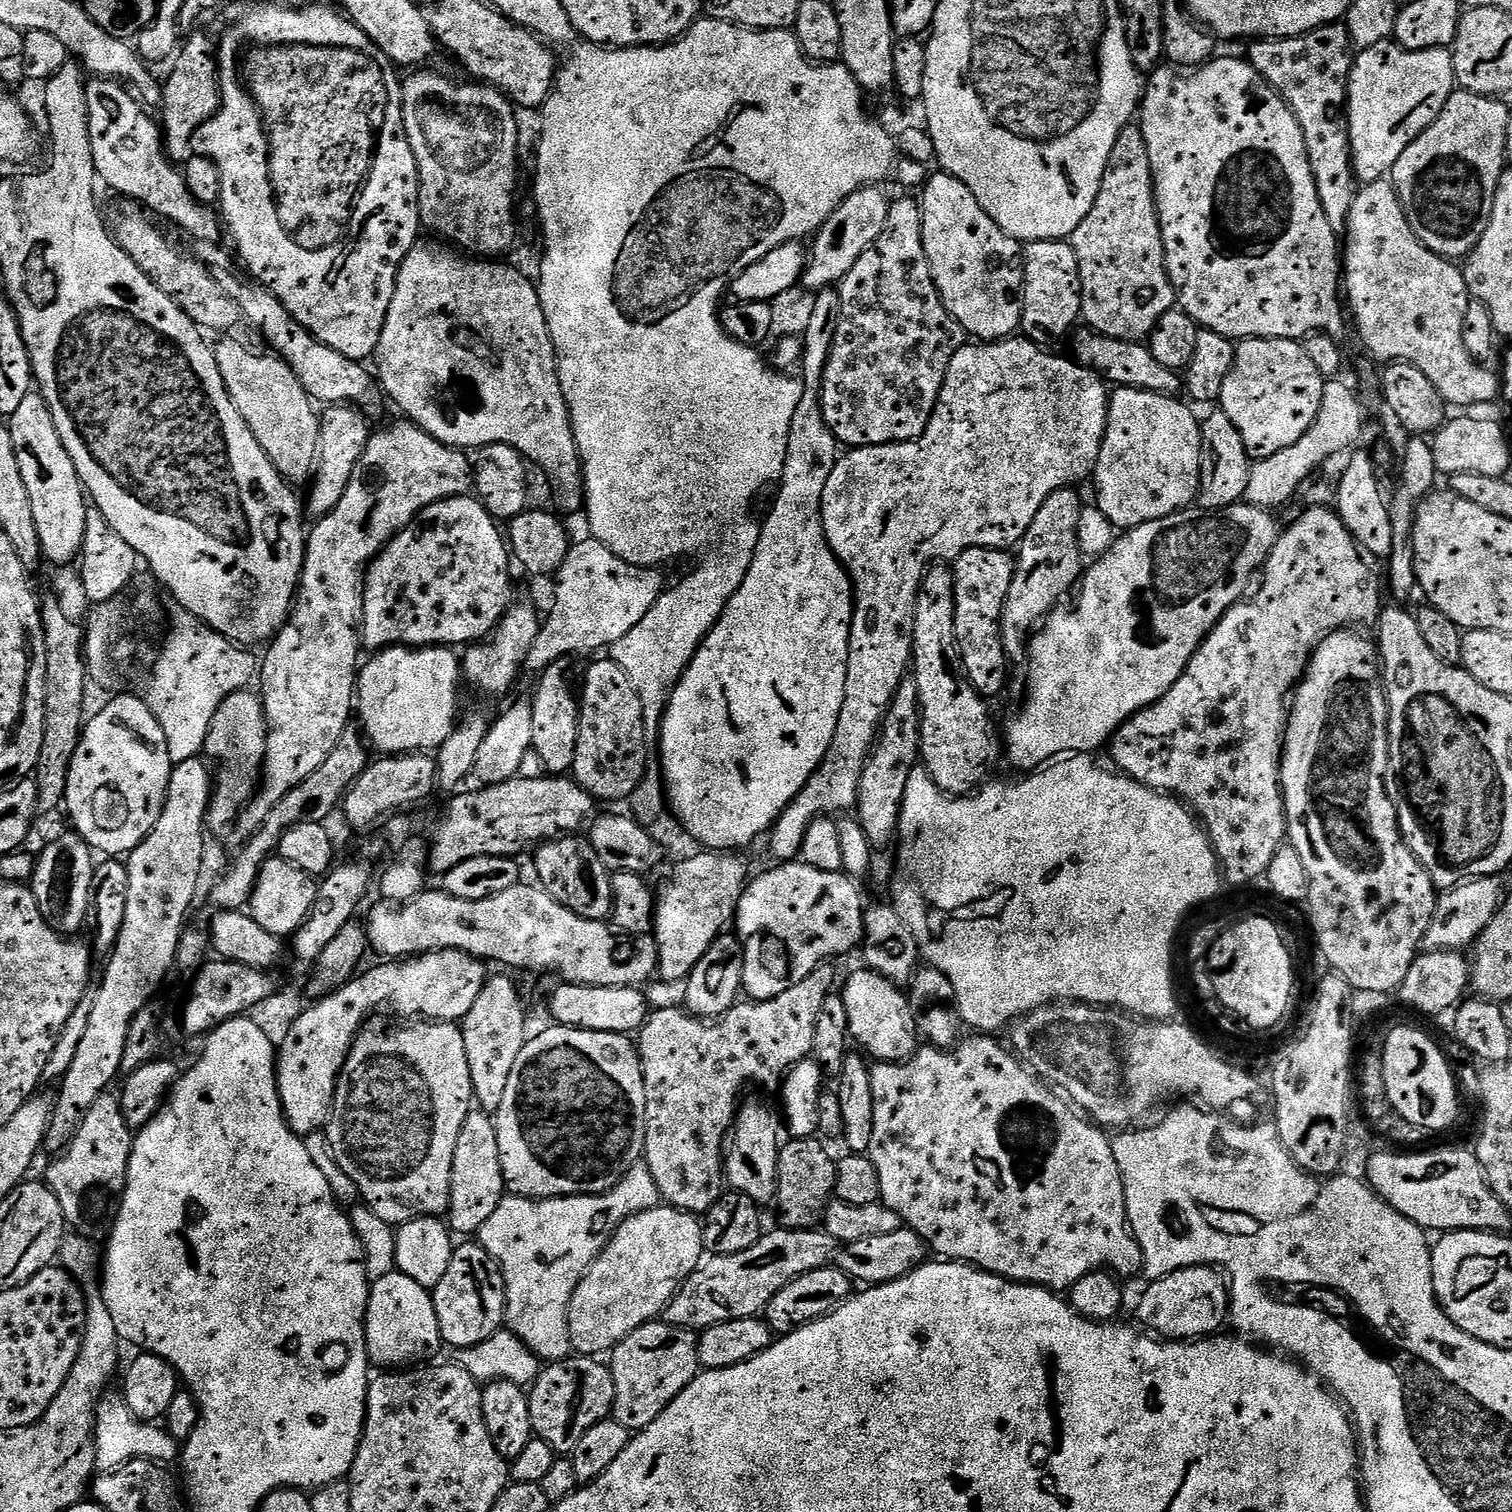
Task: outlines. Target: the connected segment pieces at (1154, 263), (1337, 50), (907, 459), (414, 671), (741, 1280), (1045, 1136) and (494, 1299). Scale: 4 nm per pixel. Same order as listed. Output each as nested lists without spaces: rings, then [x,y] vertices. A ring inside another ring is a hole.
[[[1129,126],[1118,134],[1118,142],[1114,142],[1114,150],[1110,150],[1110,162],[1106,162],[1098,198],[1090,214],[1086,214],[1086,218],[1082,218],[1080,225],[1072,231],[1070,243],[1078,258],[1082,278],[1080,315],[1087,327],[1110,338],[1143,341],[1152,335],[1162,316],[1177,307],[1176,291],[1166,270],[1150,153],[1146,150],[1146,138],[1139,126]]]
[[[1347,23],[1327,24],[1304,36],[1291,36],[1285,40],[1254,40],[1247,48],[1248,63],[1252,64],[1260,77],[1288,103],[1290,110],[1298,118],[1298,126],[1302,126],[1308,157],[1318,186],[1318,196],[1330,226],[1337,230],[1347,229],[1350,208],[1354,206],[1354,198],[1358,191],[1358,181],[1352,169],[1348,129],[1348,79],[1354,59],[1354,45],[1348,33]]]
[[[1009,338],[1007,340],[994,340],[991,342],[968,342],[964,347],[958,350],[958,354],[954,354],[954,358],[950,358],[950,370],[946,370],[946,382],[942,386],[942,394],[940,401],[936,403],[934,414],[930,418],[930,422],[926,426],[926,430],[917,438],[910,442],[902,442],[901,444],[883,444],[882,446],[866,446],[865,448],[854,448],[844,453],[837,459],[834,470],[830,470],[830,478],[826,478],[826,490],[822,490],[822,510],[820,517],[824,523],[824,537],[830,546],[830,550],[838,557],[840,563],[843,564],[848,576],[852,580],[852,591],[854,593],[854,607],[852,609],[852,625],[850,626],[850,646],[848,647],[848,665],[846,666],[846,698],[842,698],[842,714],[838,714],[838,730],[834,730],[834,738],[830,750],[825,754],[823,762],[818,765],[816,772],[806,782],[806,786],[799,792],[796,799],[789,804],[786,811],[784,811],[776,823],[770,829],[770,837],[772,836],[772,852],[780,862],[792,862],[799,857],[800,847],[804,844],[804,839],[808,833],[808,827],[811,826],[812,821],[819,820],[825,814],[836,814],[832,812],[840,812],[839,814],[847,813],[849,810],[855,809],[856,799],[858,798],[858,788],[862,782],[862,774],[864,768],[868,765],[868,758],[872,755],[872,749],[875,748],[877,739],[880,734],[880,725],[884,722],[884,715],[887,714],[888,708],[892,705],[896,691],[900,689],[900,685],[904,683],[906,677],[909,675],[912,667],[912,635],[914,634],[914,610],[916,609],[916,599],[918,598],[918,590],[920,583],[924,577],[926,569],[933,562],[954,562],[957,558],[967,550],[967,548],[999,548],[1001,550],[1012,550],[1019,545],[1020,541],[1024,539],[1026,530],[1030,530],[1030,522],[1034,522],[1034,517],[1038,515],[1038,509],[1042,507],[1042,502],[1046,502],[1046,498],[1050,498],[1050,494],[1054,494],[1054,490],[1062,490],[1063,488],[1070,488],[1073,486],[1080,486],[1084,479],[1091,477],[1096,471],[1096,463],[1098,462],[1098,454],[1102,450],[1102,442],[1106,434],[1106,422],[1108,421],[1108,402],[1110,399],[1110,388],[1097,372],[1090,368],[1083,368],[1081,364],[1076,363],[1075,359],[1069,358],[1067,355],[1055,356],[1052,350],[1045,350],[1041,345],[1034,343],[1027,338]]]
[[[397,646],[395,648],[385,648],[377,651],[376,656],[368,665],[365,663],[358,672],[358,683],[356,686],[356,696],[358,697],[358,720],[360,716],[360,724],[364,727],[363,735],[366,737],[367,743],[373,749],[377,748],[380,754],[403,754],[405,752],[418,752],[421,750],[438,750],[446,742],[446,738],[450,738],[453,728],[458,723],[458,715],[456,711],[460,708],[460,684],[462,685],[462,664],[455,656],[453,649],[448,646],[437,646],[435,648],[405,648]]]
[[[777,1226],[773,1232],[765,1231],[759,1242],[750,1250],[742,1250],[742,1254],[705,1259],[664,1308],[663,1323],[690,1328],[699,1334],[722,1322],[759,1317],[782,1286],[790,1286],[802,1274],[829,1267],[837,1251],[838,1241],[829,1232]]]
[[[972,1034],[969,1040],[968,1037],[961,1039],[951,1050],[920,1046],[904,1063],[876,1062],[871,1065],[874,1138],[870,1141],[870,1150],[866,1155],[874,1162],[874,1166],[878,1166],[878,1182],[882,1182],[881,1201],[890,1206],[890,1210],[894,1210],[898,1218],[902,1218],[905,1228],[914,1230],[928,1243],[935,1255],[936,1252],[940,1255],[937,1257],[948,1262],[971,1264],[974,1268],[981,1268],[983,1272],[1014,1280],[1017,1284],[1039,1284],[1042,1288],[1068,1290],[1079,1280],[1086,1278],[1086,1274],[1097,1270],[1107,1270],[1120,1278],[1139,1273],[1144,1267],[1144,1255],[1128,1222],[1122,1174],[1114,1158],[1109,1133],[1085,1119],[1063,1095],[1053,1091],[1019,1056],[1009,1051],[1005,1045],[1004,1048],[991,1035]]]
[[[464,1242],[461,1246],[453,1247],[453,1256],[446,1274],[438,1282],[436,1288],[431,1289],[433,1304],[437,1310],[438,1326],[441,1327],[443,1343],[453,1350],[478,1346],[478,1342],[486,1342],[494,1333],[501,1331],[506,1320],[508,1299],[506,1298],[506,1282],[504,1271],[500,1264],[478,1242]]]

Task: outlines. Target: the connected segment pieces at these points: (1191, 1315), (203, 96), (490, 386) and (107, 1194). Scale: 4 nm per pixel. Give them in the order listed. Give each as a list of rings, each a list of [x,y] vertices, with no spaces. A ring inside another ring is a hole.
[[[1211,1266],[1179,1268],[1147,1286],[1136,1304],[1136,1316],[1141,1320],[1139,1323],[1157,1337],[1181,1342],[1202,1340],[1217,1335],[1223,1329],[1220,1327],[1229,1323],[1230,1284]]]
[[[196,32],[182,47],[171,61],[172,73],[168,81],[162,84],[162,139],[169,161],[187,162],[194,155],[194,141],[197,130],[216,115],[220,109],[220,77],[218,75],[218,56],[214,44],[202,33]]]
[[[417,242],[410,250],[410,254],[406,254],[406,258],[398,270],[398,282],[394,286],[394,302],[390,302],[390,310],[386,314],[386,326],[382,326],[382,338],[380,345],[376,347],[376,356],[378,361],[380,360],[378,384],[383,395],[387,399],[389,396],[405,412],[417,424],[420,432],[430,434],[438,442],[451,448],[479,450],[487,444],[514,446],[535,467],[537,464],[544,471],[544,476],[548,479],[553,494],[556,495],[557,506],[555,505],[555,507],[561,513],[581,511],[584,508],[584,467],[580,461],[578,446],[574,442],[572,419],[568,413],[566,398],[562,394],[556,365],[556,351],[554,342],[550,338],[546,314],[542,310],[539,287],[533,281],[531,284],[518,269],[511,268],[508,264],[500,264],[504,262],[493,262],[488,258],[469,258],[467,255],[453,250],[447,243],[436,243],[440,244]]]
[[[105,1094],[86,1110],[78,1130],[48,1168],[46,1183],[62,1206],[64,1223],[73,1233],[91,1238],[111,1233],[126,1190],[134,1130],[122,1114],[119,1095]]]

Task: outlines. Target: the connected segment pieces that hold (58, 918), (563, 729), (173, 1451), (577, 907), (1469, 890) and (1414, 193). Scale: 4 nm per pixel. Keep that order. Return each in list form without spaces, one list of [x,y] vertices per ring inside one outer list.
[[[69,830],[65,836],[60,836],[57,840],[52,840],[44,849],[41,850],[40,856],[35,857],[36,869],[32,872],[30,887],[34,898],[38,902],[38,910],[42,910],[42,918],[53,928],[54,931],[62,936],[69,938],[75,937],[76,932],[84,924],[84,919],[89,919],[90,909],[94,904],[94,852],[89,847],[83,837],[76,834],[75,831]]]
[[[567,659],[555,660],[549,668],[539,673],[536,693],[531,693],[530,696],[534,714],[532,748],[538,750],[538,758],[542,758],[545,773],[554,776],[571,773],[574,750],[578,750],[580,705],[577,685],[572,685],[572,680],[568,677],[568,664]]]
[[[105,1395],[96,1410],[95,1422],[96,1467],[100,1472],[113,1472],[132,1460],[169,1462],[181,1455],[181,1445],[156,1422],[139,1420],[128,1408],[123,1395]]]
[[[564,834],[554,840],[546,840],[535,849],[536,872],[540,875],[539,883],[544,891],[549,892],[559,904],[566,906],[566,910],[574,910],[582,918],[607,921],[612,915],[612,878],[613,873],[598,858],[587,839],[580,834]]]
[[[1499,875],[1468,878],[1449,892],[1441,891],[1436,898],[1434,918],[1430,918],[1423,947],[1430,952],[1464,952],[1471,949],[1504,903],[1506,889],[1500,879]]]
[[[1457,90],[1442,114],[1394,162],[1390,182],[1396,188],[1414,234],[1434,254],[1463,261],[1482,242],[1494,214],[1494,194],[1506,171],[1508,108],[1503,99]]]

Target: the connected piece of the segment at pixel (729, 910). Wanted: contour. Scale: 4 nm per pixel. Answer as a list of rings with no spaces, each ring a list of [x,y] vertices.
[[[702,850],[698,854],[698,858],[679,861],[675,865],[676,869],[669,874],[668,881],[661,886],[660,892],[658,888],[654,917],[654,939],[660,959],[659,979],[687,981],[694,966],[698,966],[698,962],[702,962],[702,954],[706,954],[706,950],[710,950],[714,941],[727,929],[724,928],[727,924],[729,927],[750,879],[748,864],[740,856],[743,855],[725,854],[720,850]]]

